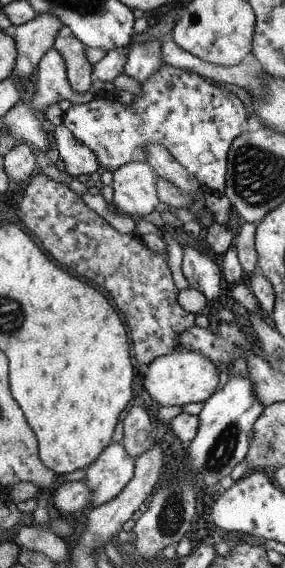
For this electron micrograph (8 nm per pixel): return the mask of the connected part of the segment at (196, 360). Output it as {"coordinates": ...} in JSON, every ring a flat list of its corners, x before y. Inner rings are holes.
{"coordinates":[[175,348,169,354,151,360,142,372,145,392,160,407,182,407,189,402,203,402,217,390,219,382,215,366,205,356,183,348]]}

